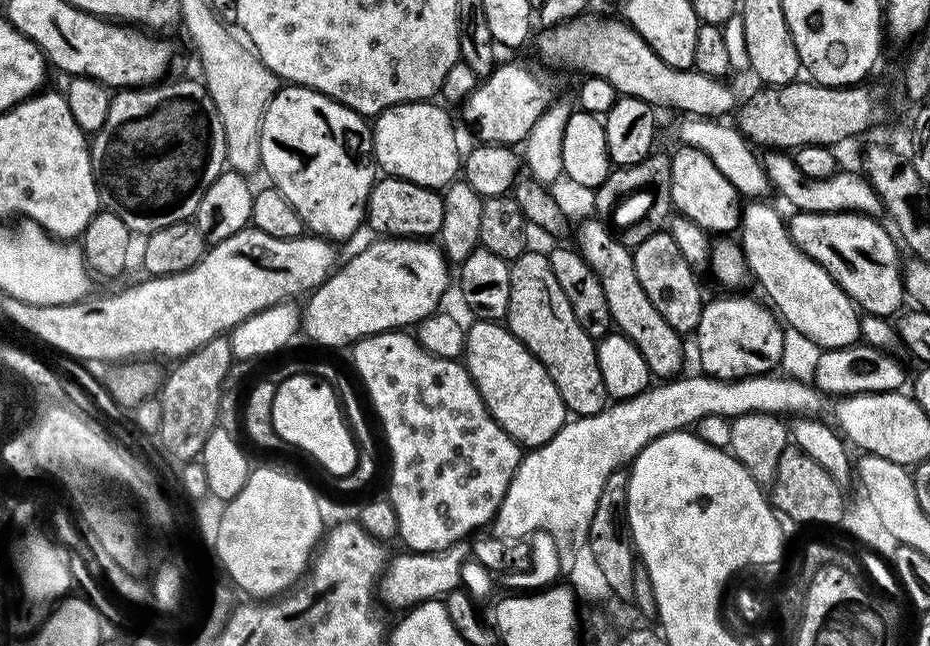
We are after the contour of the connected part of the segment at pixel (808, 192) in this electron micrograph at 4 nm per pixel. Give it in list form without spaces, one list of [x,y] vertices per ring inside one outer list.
[[[768,150],[762,156],[762,163],[771,187],[784,200],[793,204],[796,212],[861,212],[864,216],[873,215],[874,193],[870,181],[864,179],[859,171],[838,170],[830,178],[810,178],[798,170],[795,159],[784,150]]]

